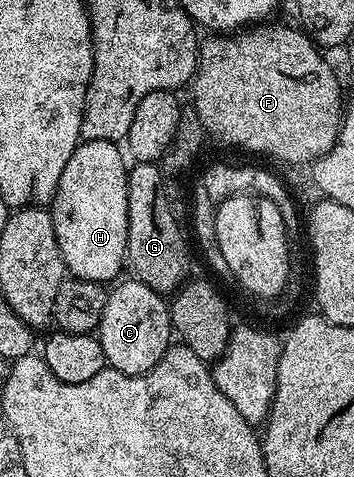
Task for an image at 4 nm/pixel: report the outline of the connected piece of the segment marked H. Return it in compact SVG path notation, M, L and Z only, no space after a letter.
M83 140L68 163L64 163L64 175L60 175L60 183L54 192L52 214L56 242L59 243L65 272L81 281L113 282L119 276L117 273L121 271L122 265L124 269L128 239L128 164L126 165L127 158L124 153L122 158L121 152L123 150L112 141Z

